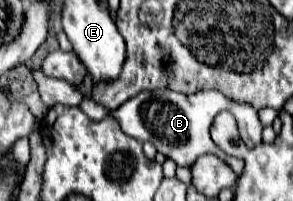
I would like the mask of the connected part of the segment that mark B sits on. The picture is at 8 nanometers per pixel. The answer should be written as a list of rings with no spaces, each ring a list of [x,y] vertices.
[[[168,88],[154,92],[140,92],[134,98],[130,98],[126,104],[116,108],[112,116],[118,120],[124,134],[140,142],[150,140],[158,148],[158,152],[162,152],[166,158],[172,158],[178,166],[192,166],[200,154],[216,154],[226,164],[230,164],[232,170],[240,176],[244,170],[244,160],[228,156],[210,138],[212,120],[222,110],[232,112],[232,116],[238,120],[240,136],[248,148],[254,148],[262,142],[262,124],[258,120],[258,112],[248,104],[236,104],[228,100],[218,90],[200,90],[190,96],[182,92],[172,92]]]

